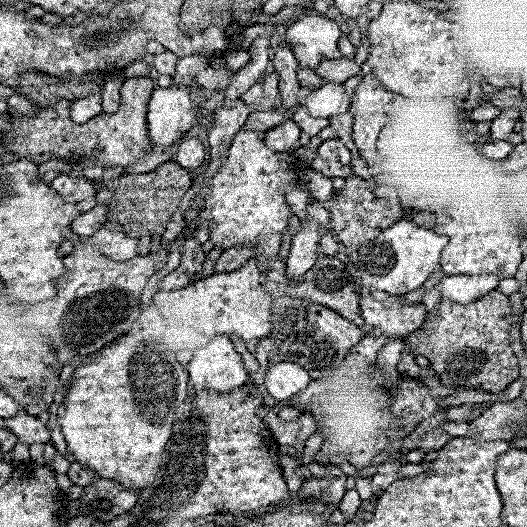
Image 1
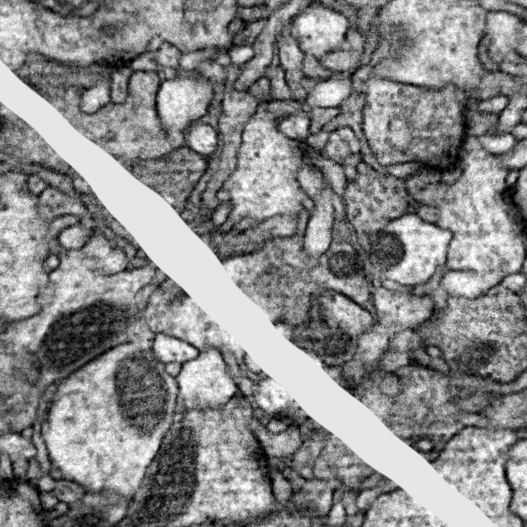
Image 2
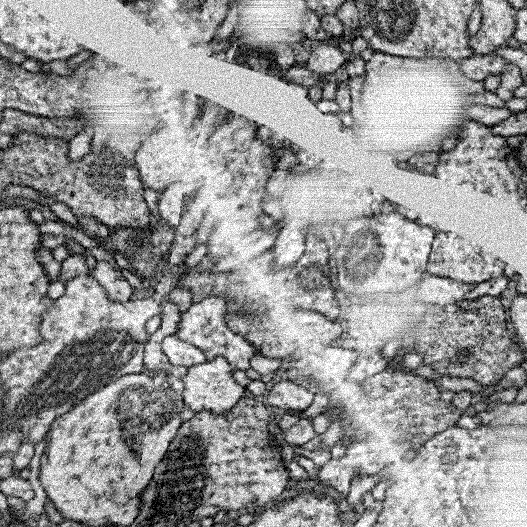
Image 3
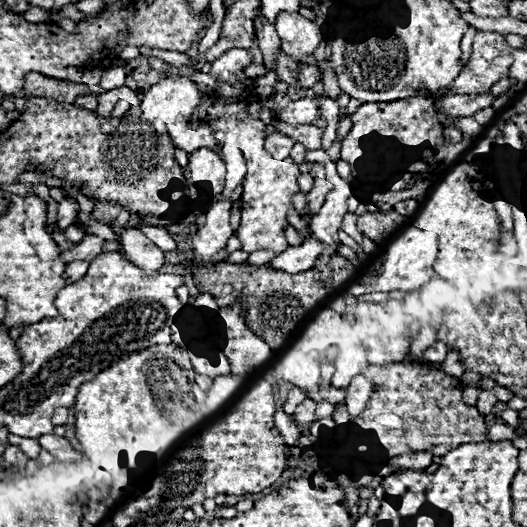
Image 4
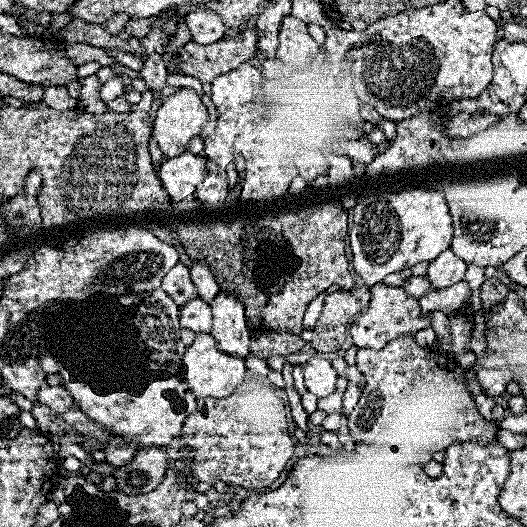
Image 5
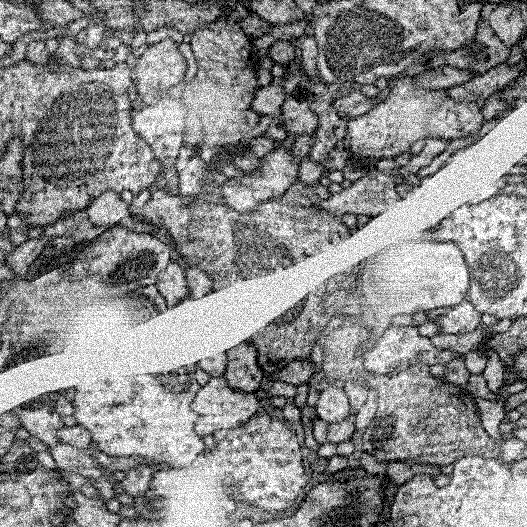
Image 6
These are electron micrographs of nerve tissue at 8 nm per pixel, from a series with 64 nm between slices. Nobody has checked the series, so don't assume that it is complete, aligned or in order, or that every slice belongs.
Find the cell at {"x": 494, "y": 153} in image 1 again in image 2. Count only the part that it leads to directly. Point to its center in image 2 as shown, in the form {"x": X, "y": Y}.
{"x": 498, "y": 143}

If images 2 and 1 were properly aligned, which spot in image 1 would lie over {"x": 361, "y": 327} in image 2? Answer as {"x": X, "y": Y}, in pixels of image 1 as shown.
{"x": 348, "y": 341}

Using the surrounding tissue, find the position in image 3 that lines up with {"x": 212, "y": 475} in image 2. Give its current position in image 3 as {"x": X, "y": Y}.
{"x": 224, "y": 468}

